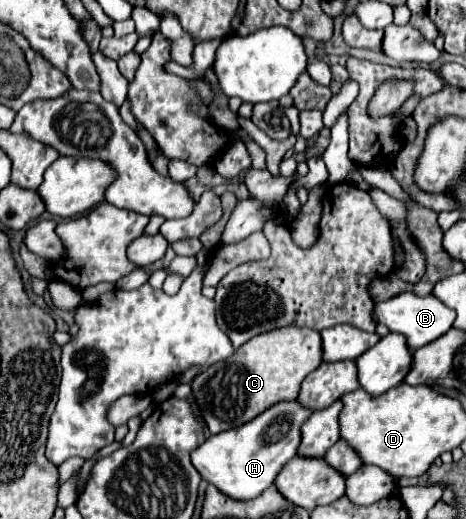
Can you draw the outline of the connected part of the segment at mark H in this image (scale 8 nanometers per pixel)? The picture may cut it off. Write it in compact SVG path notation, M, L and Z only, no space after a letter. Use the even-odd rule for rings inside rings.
M299 401L275 403L249 423L209 437L191 453L191 461L201 477L221 489L221 493L239 501L253 499L271 487L283 465L293 459L301 443L301 425L311 413L313 411L303 407Z

